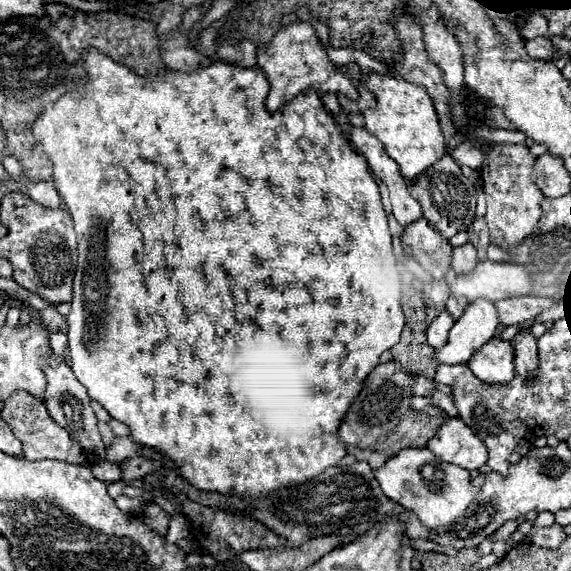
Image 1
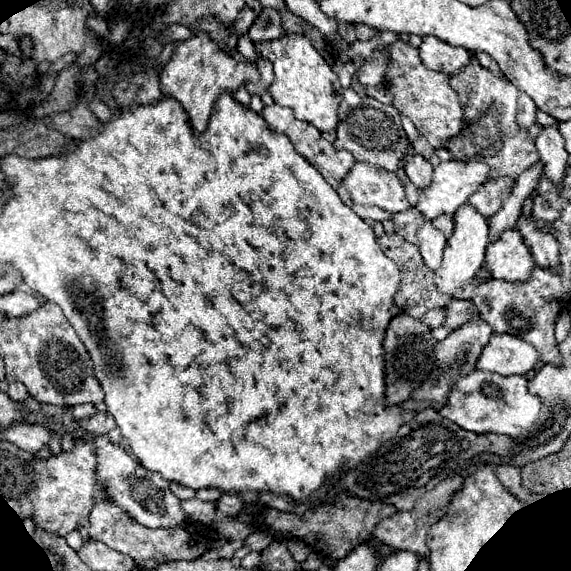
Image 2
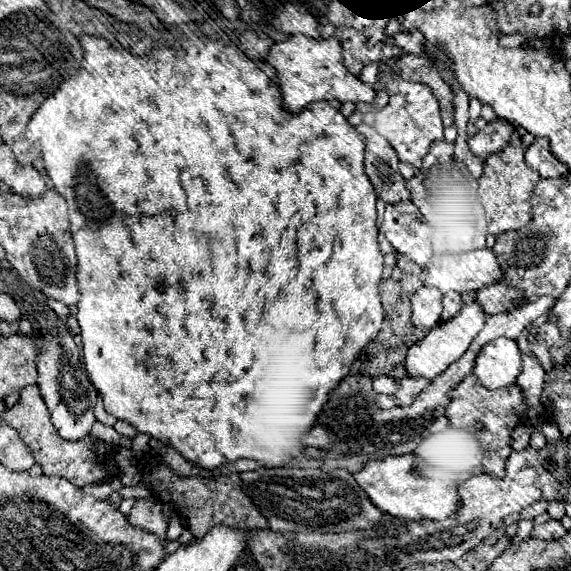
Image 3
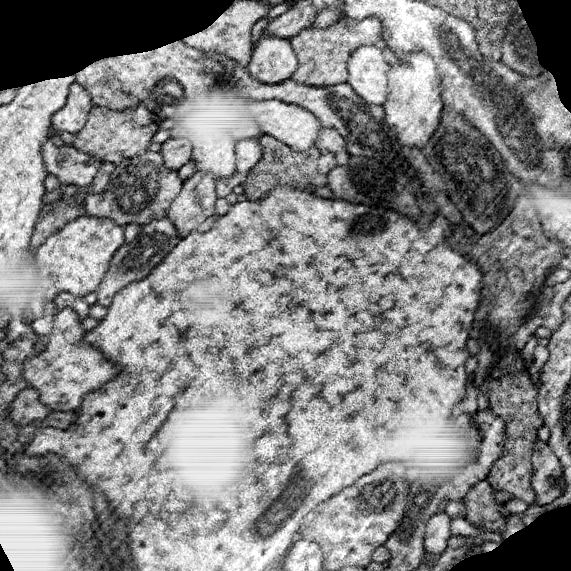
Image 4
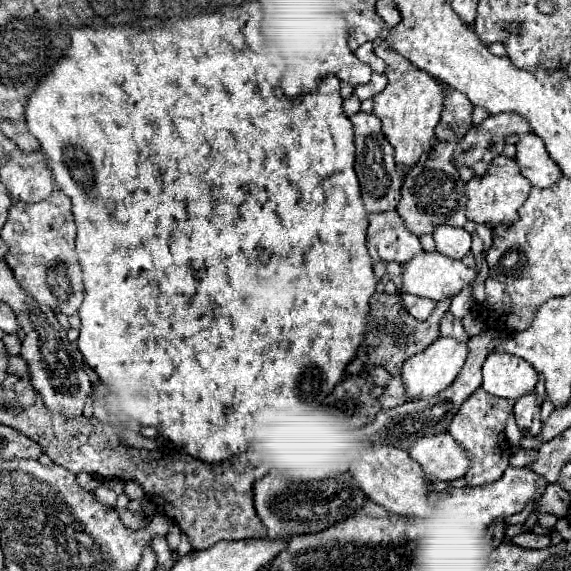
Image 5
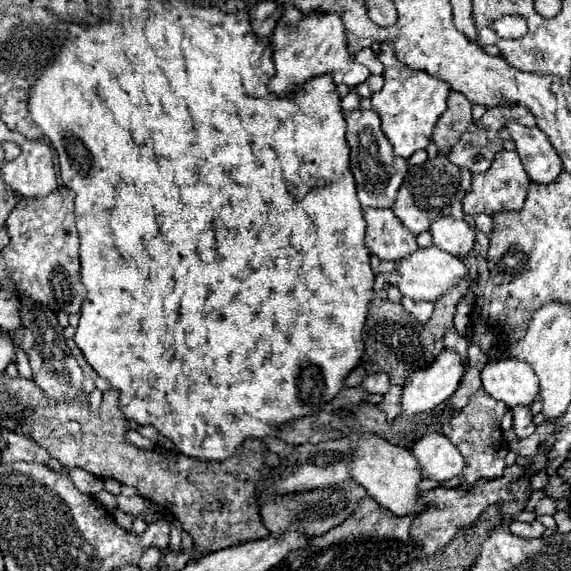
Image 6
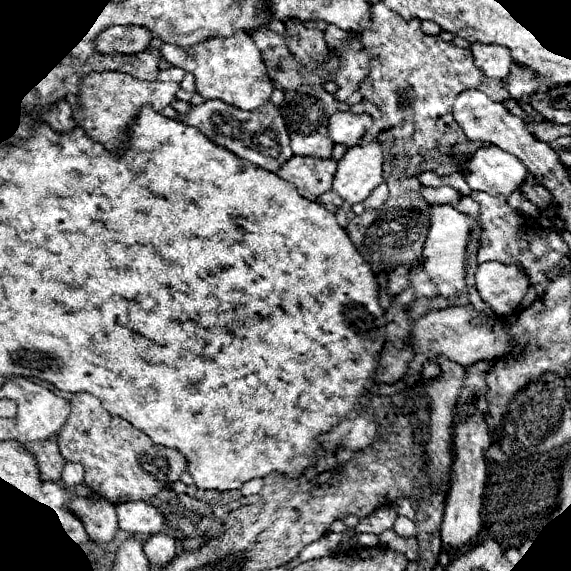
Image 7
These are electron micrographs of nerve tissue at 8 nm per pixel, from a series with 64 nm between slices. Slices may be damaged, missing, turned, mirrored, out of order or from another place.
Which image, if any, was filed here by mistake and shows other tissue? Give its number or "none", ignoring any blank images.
none

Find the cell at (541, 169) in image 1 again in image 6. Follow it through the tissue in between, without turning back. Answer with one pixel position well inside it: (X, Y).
(542, 163)

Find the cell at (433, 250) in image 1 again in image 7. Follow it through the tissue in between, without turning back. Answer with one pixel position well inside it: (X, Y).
(312, 177)

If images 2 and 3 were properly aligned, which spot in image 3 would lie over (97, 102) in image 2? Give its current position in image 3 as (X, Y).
(199, 30)

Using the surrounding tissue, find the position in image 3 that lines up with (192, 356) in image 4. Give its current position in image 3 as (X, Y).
(273, 166)

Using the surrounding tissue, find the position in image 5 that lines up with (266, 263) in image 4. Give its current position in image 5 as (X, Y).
(313, 278)

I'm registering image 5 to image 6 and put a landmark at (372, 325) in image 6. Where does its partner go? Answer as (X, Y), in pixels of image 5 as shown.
(368, 318)

